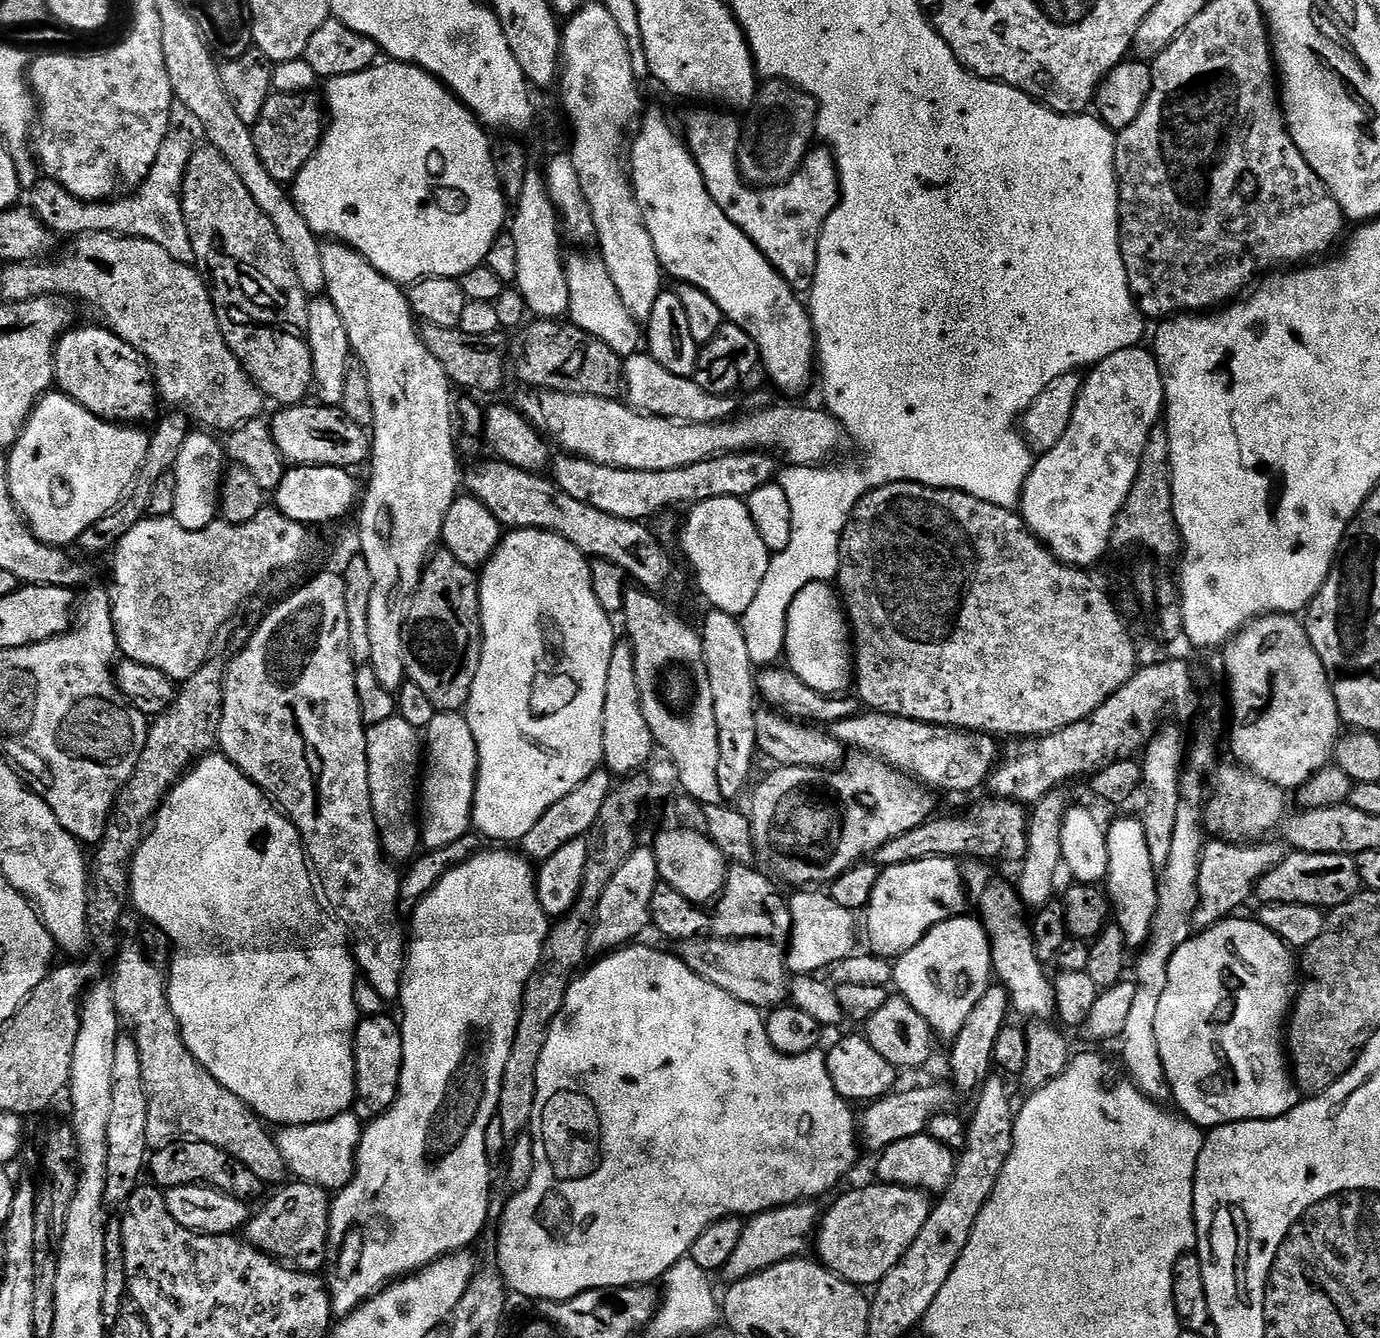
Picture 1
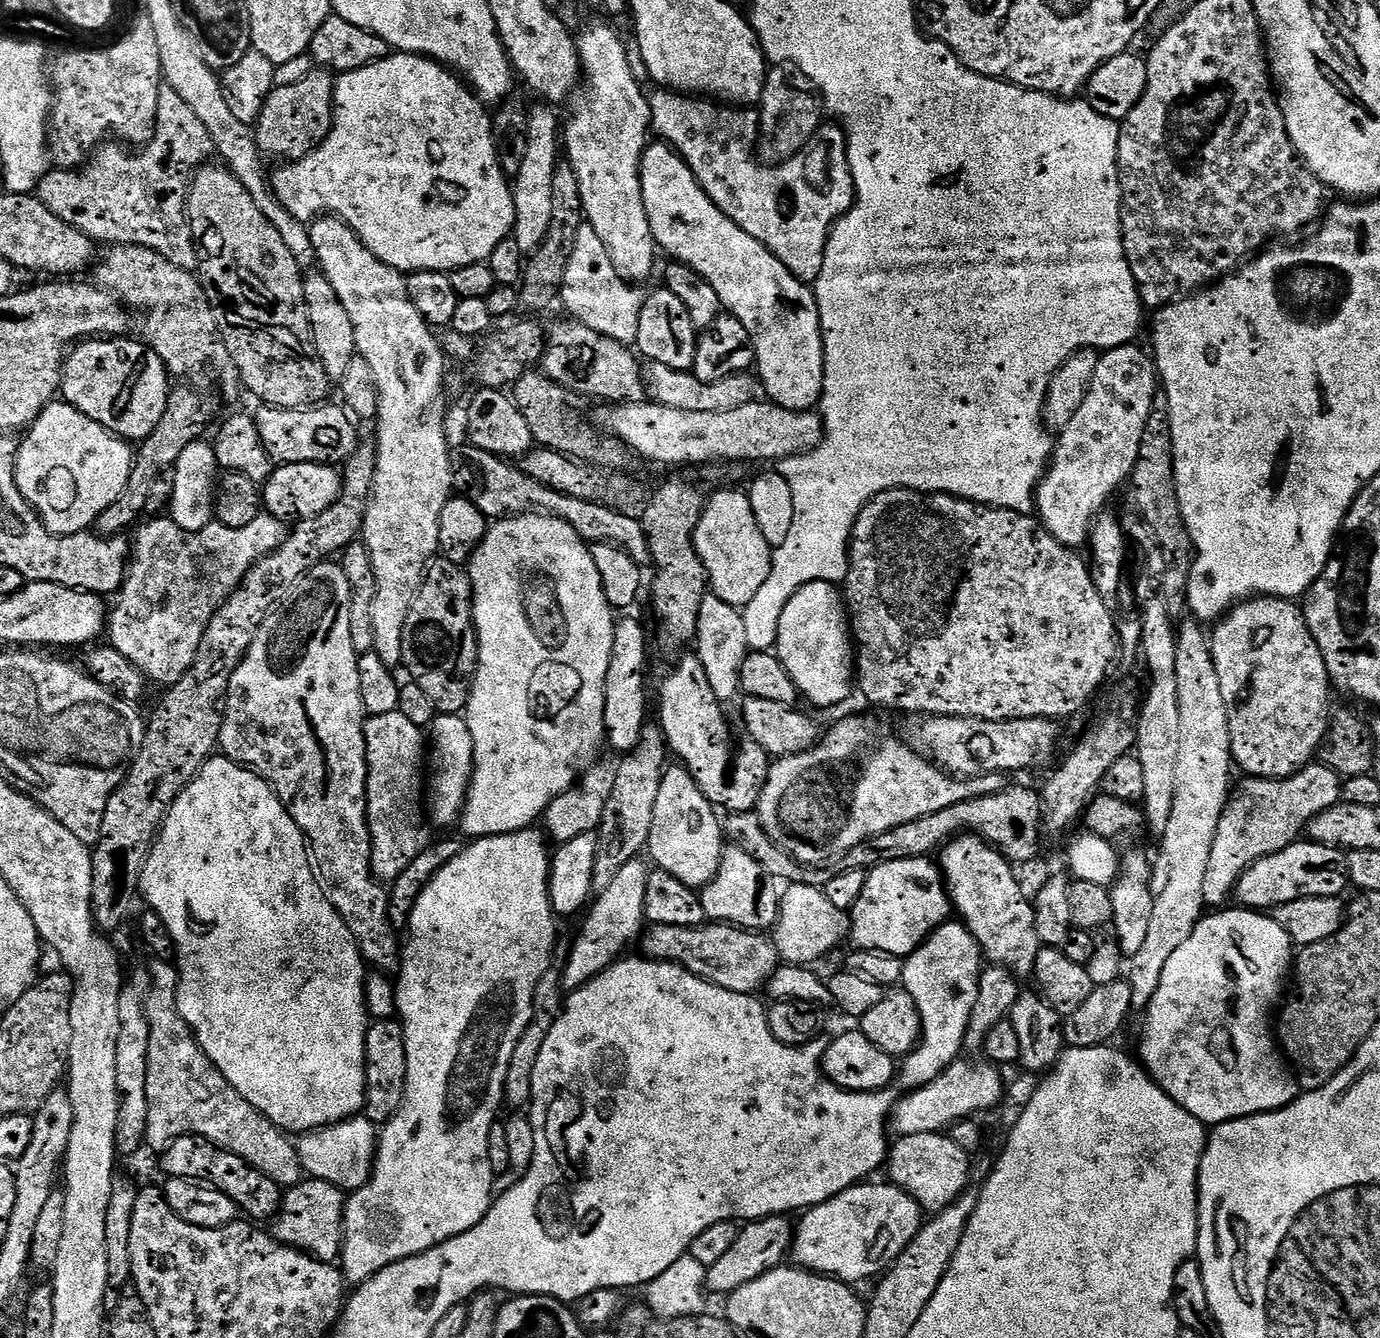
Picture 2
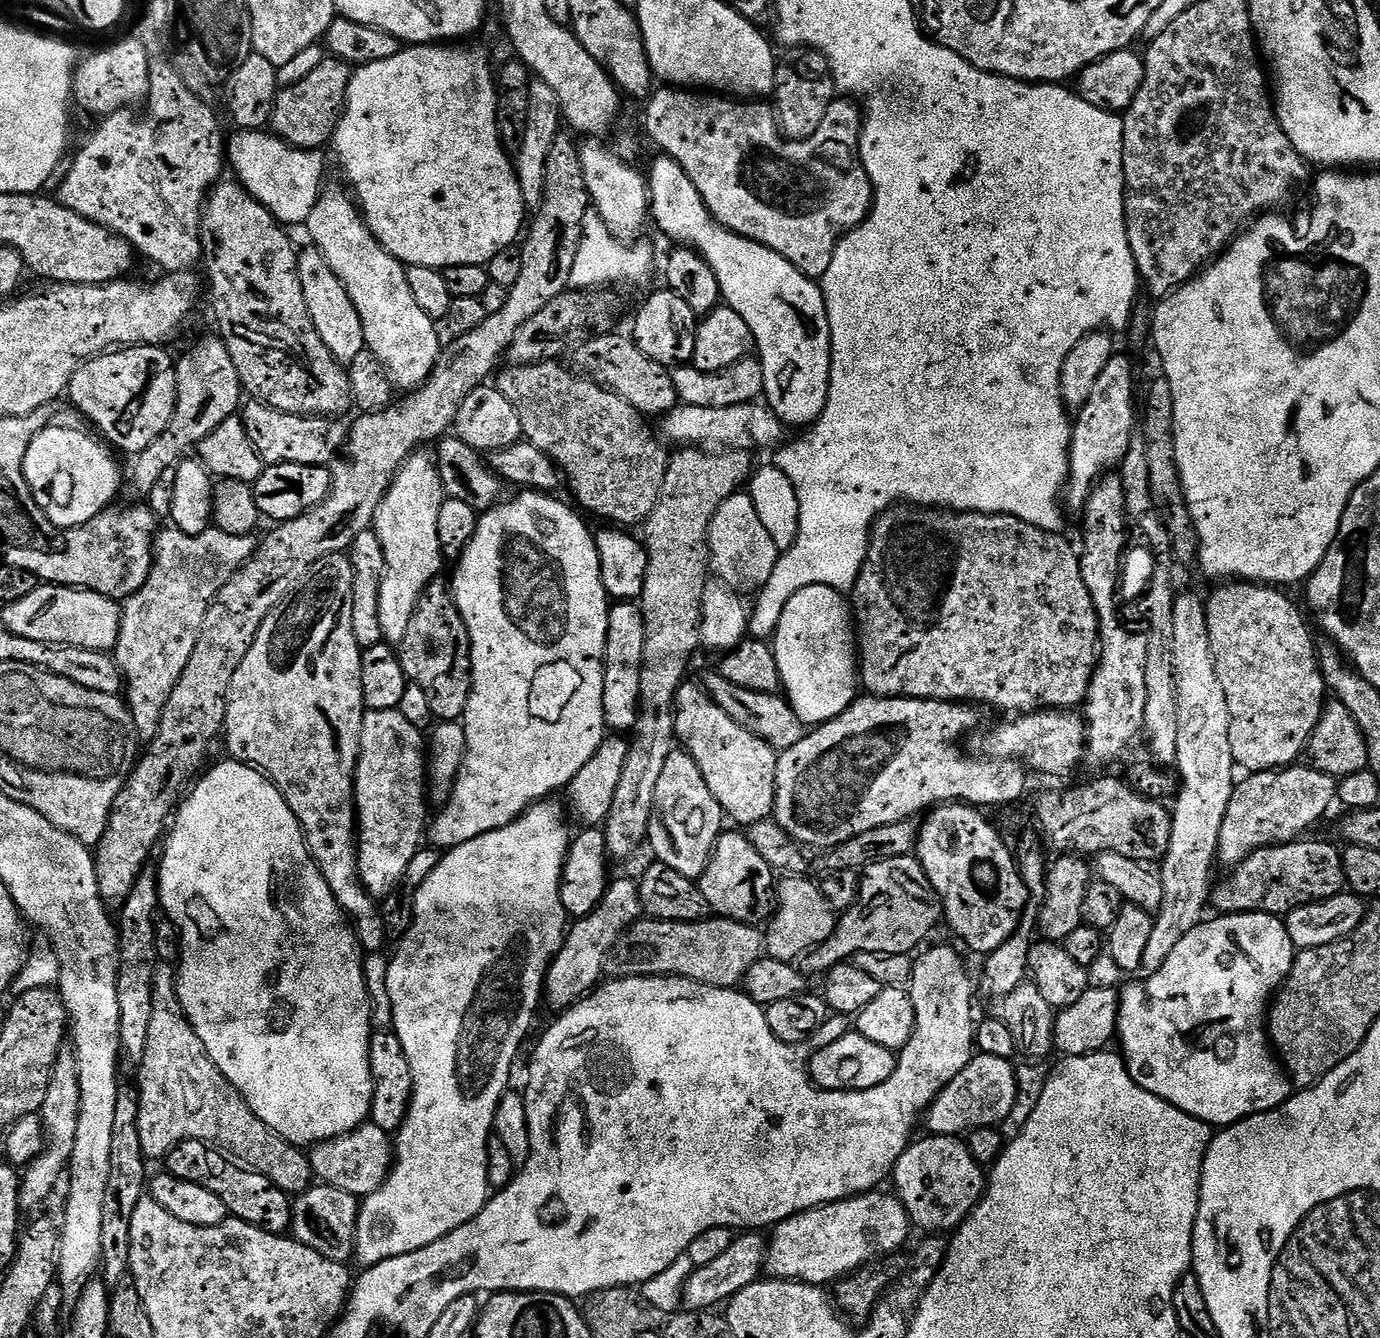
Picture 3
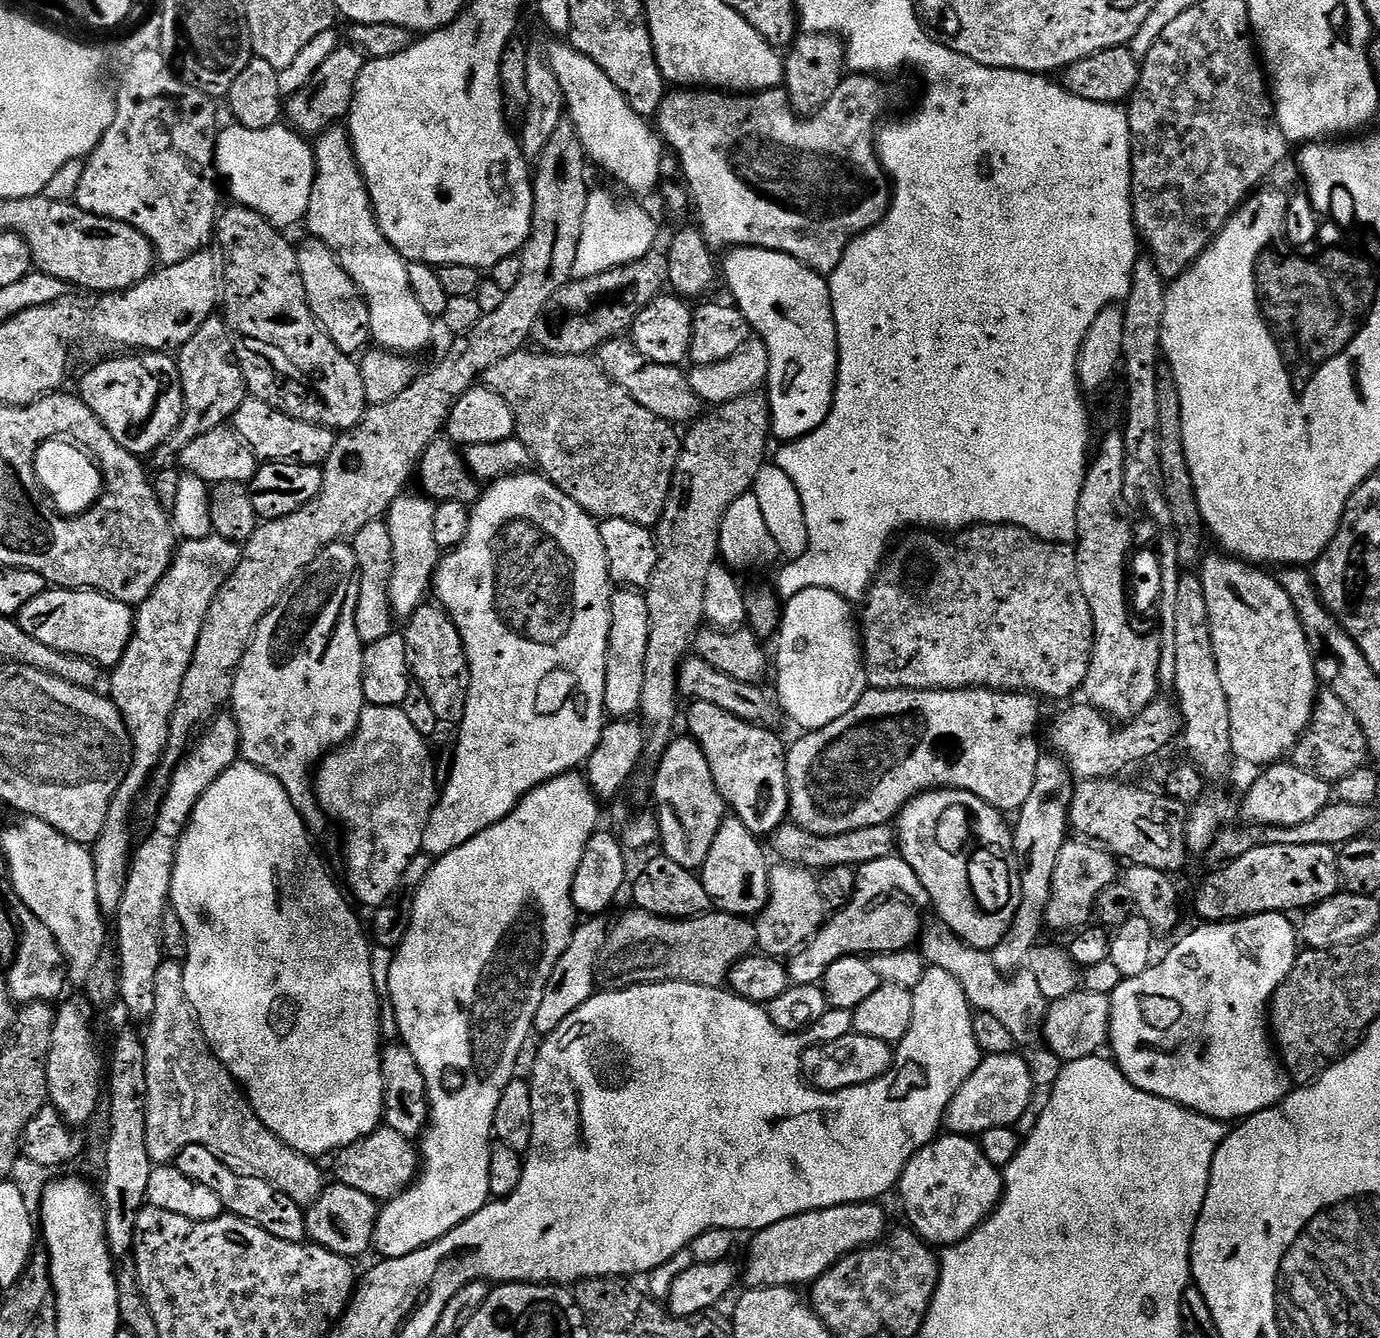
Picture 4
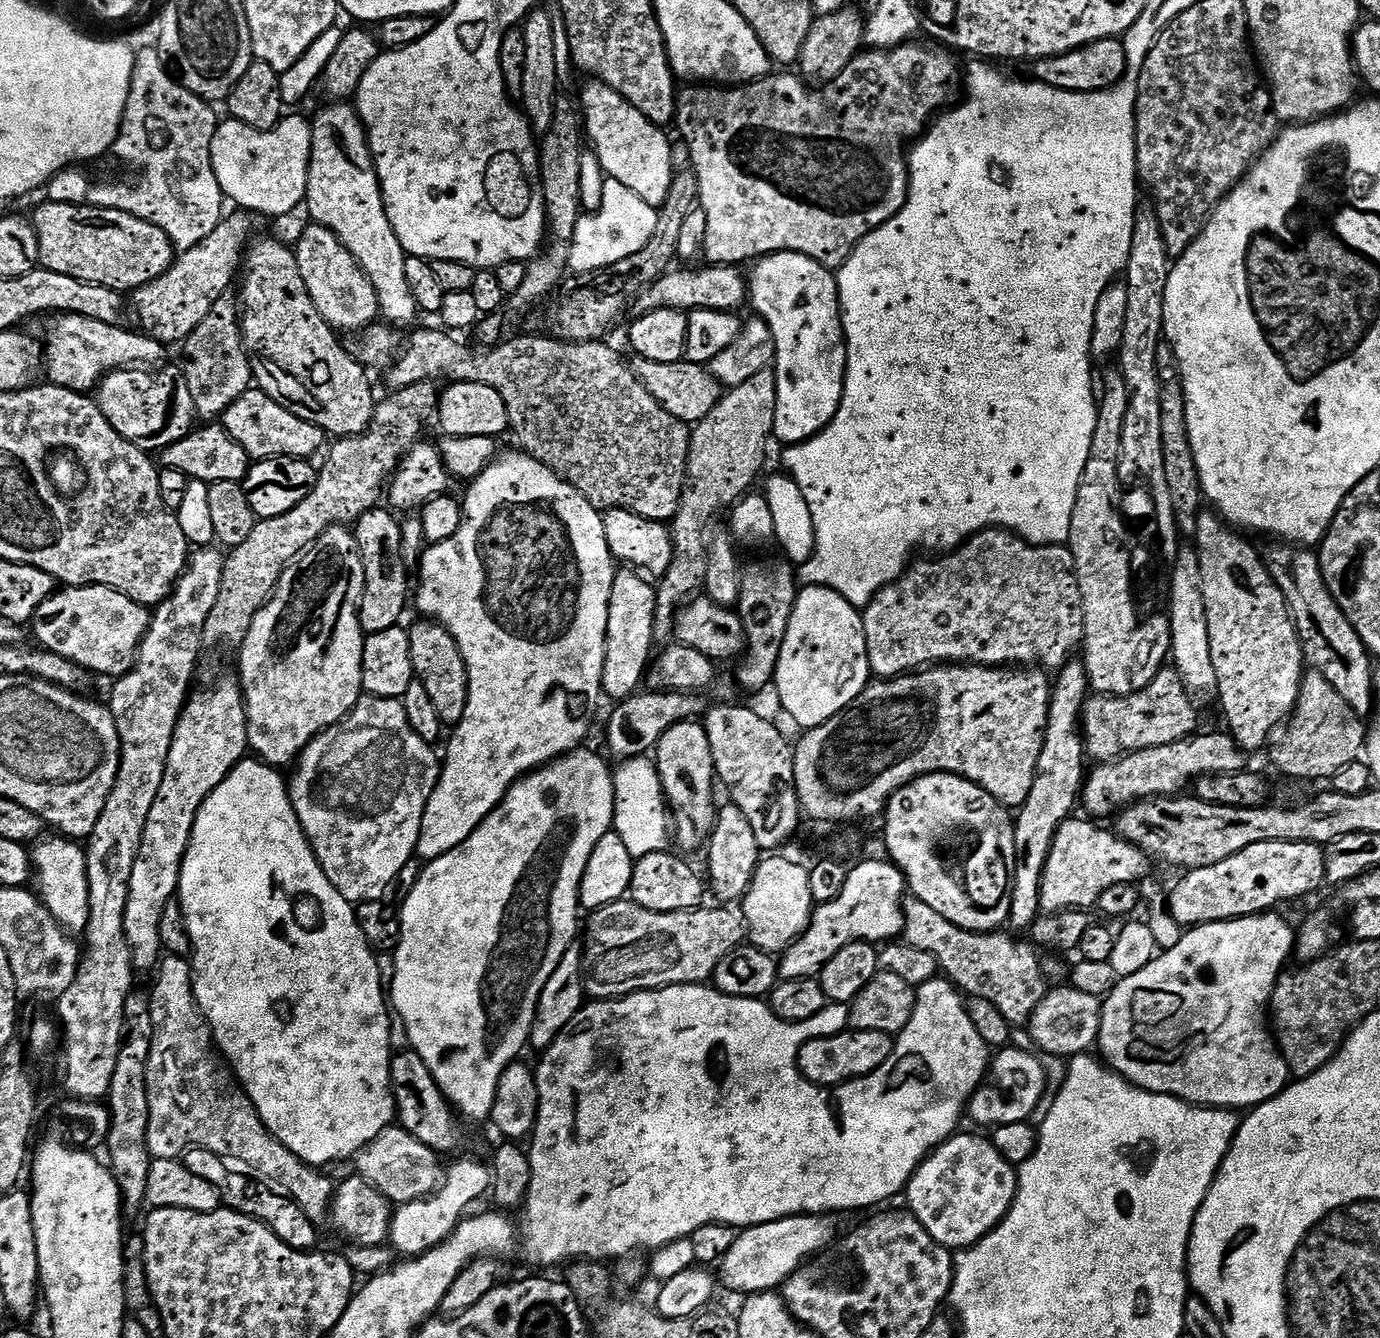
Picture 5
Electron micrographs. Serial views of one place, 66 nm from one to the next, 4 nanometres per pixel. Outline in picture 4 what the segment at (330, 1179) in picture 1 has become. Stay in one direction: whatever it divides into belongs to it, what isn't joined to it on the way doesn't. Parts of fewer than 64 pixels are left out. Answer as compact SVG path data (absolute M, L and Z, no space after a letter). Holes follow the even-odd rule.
M387 1126L377 1128L357 1144L340 1149L334 1160L335 1179L339 1183L362 1190L362 1194L370 1194L370 1198L377 1202L387 1202L411 1188L422 1167L417 1145L409 1137L398 1134L398 1130L390 1130Z

